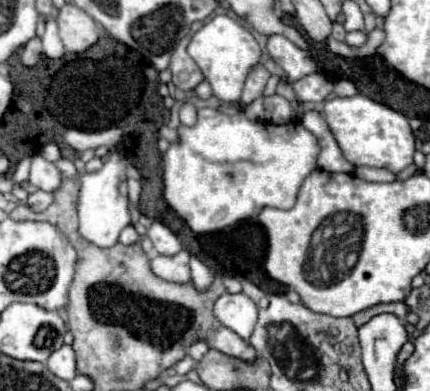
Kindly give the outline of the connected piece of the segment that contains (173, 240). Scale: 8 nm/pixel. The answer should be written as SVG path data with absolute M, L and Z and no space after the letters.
M152 221L148 227L148 237L154 243L154 251L160 255L176 255L178 251L182 251L182 243L180 239L172 233L170 227L166 227L160 221Z

